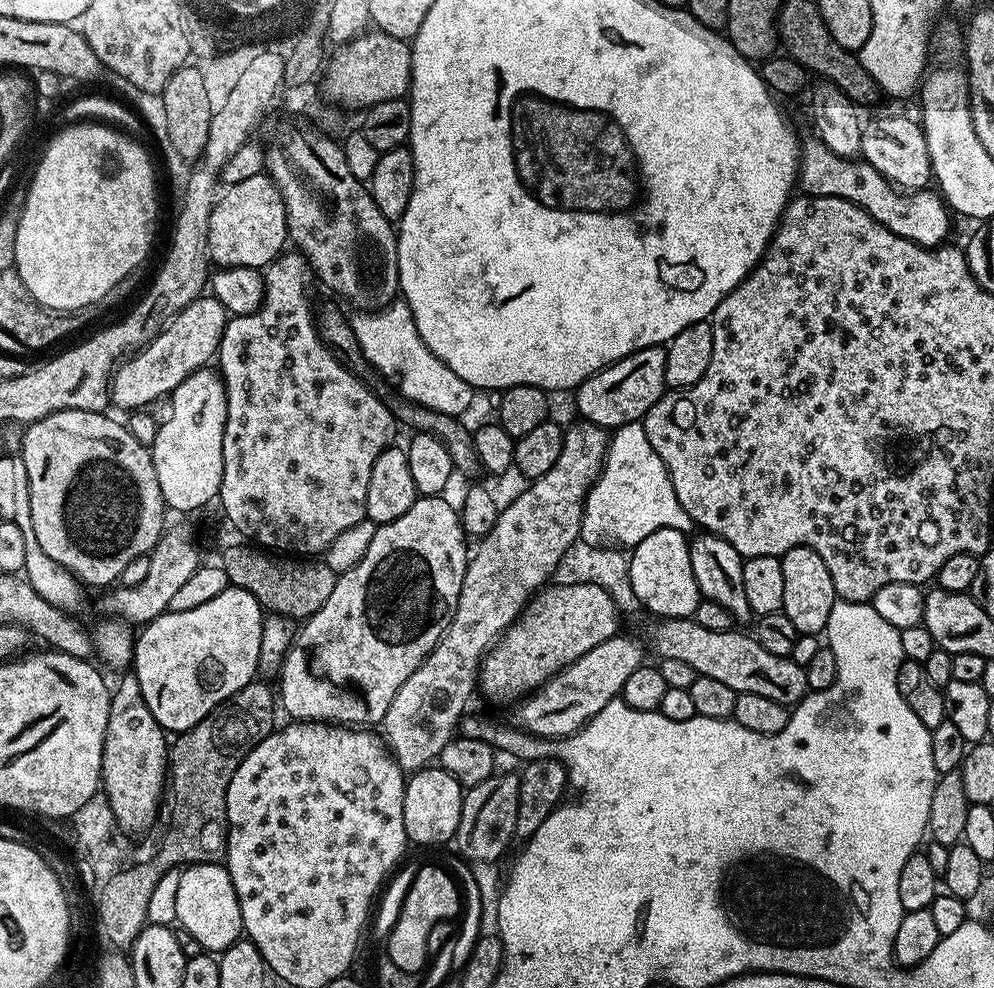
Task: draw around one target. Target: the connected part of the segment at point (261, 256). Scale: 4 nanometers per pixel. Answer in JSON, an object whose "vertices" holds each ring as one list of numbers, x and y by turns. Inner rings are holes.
{"vertices":[[267,174,251,176,237,184,227,185,219,193,209,218,208,255,213,265,222,268,258,268,263,270,285,251,288,243,288,223,286,222,284,199,276,189,276,183,272,181,271,176]]}

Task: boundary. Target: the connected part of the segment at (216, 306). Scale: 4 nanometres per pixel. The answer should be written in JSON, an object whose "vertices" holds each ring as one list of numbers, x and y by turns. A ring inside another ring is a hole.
{"vertices":[[203,294,165,324,157,336,139,351,133,351,113,371,110,400,127,410,144,410,163,398,171,397,174,389,199,368,211,365,219,353,224,327,230,314,211,294],[212,360,212,361,211,361],[125,363,125,364,124,364],[124,364,124,365,122,365]]}

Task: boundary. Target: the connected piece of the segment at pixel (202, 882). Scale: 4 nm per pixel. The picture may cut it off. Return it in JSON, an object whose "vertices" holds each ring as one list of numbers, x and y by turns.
{"vertices":[[223,863,191,864,183,869,180,880,176,916,179,927,191,934,205,953,224,953,244,932,238,894,227,867]]}

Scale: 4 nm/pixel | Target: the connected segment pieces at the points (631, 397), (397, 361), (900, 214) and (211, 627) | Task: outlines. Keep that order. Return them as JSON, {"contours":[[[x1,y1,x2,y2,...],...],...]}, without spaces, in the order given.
{"contours":[[[663,347,643,348,626,358,595,372,575,388,579,419,589,420,599,428,615,430,624,424,643,421,644,415,659,402,666,391,666,351]],[[397,298,384,308,360,310,355,315,351,317,354,338,358,338,360,353,369,369,373,368,382,379,389,380,409,404,457,418,465,415,463,412,472,404,474,389,462,382,462,378,422,342,414,314,404,299]],[[819,138,804,140,800,149,798,161,798,188,805,196,829,196,830,198,842,198,857,204,866,214,873,216,886,230,890,230,894,235,906,238,910,242,920,244,923,248,935,249,943,245,948,236,948,216,949,209,944,203,944,197,936,190,916,190,911,194,901,194,874,166,867,164,862,158,851,156,839,156,829,150]],[[224,586,221,592,193,608,180,608,155,616,139,629,134,640,134,671,145,705,165,733,179,734,201,722,220,704,255,681,260,666,262,626,266,612,246,589]]]}

